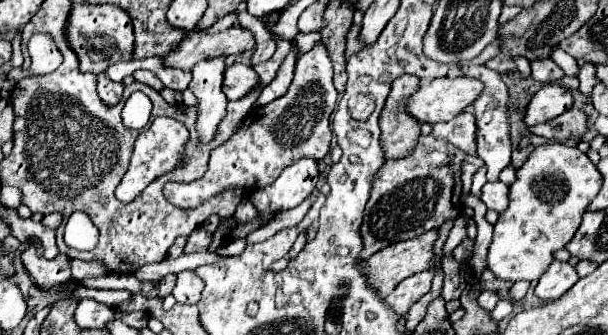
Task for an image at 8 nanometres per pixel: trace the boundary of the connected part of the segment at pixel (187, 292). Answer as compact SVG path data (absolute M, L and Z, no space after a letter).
M183 270L177 274L177 284L173 288L173 296L179 304L195 304L201 298L204 282L193 271Z

